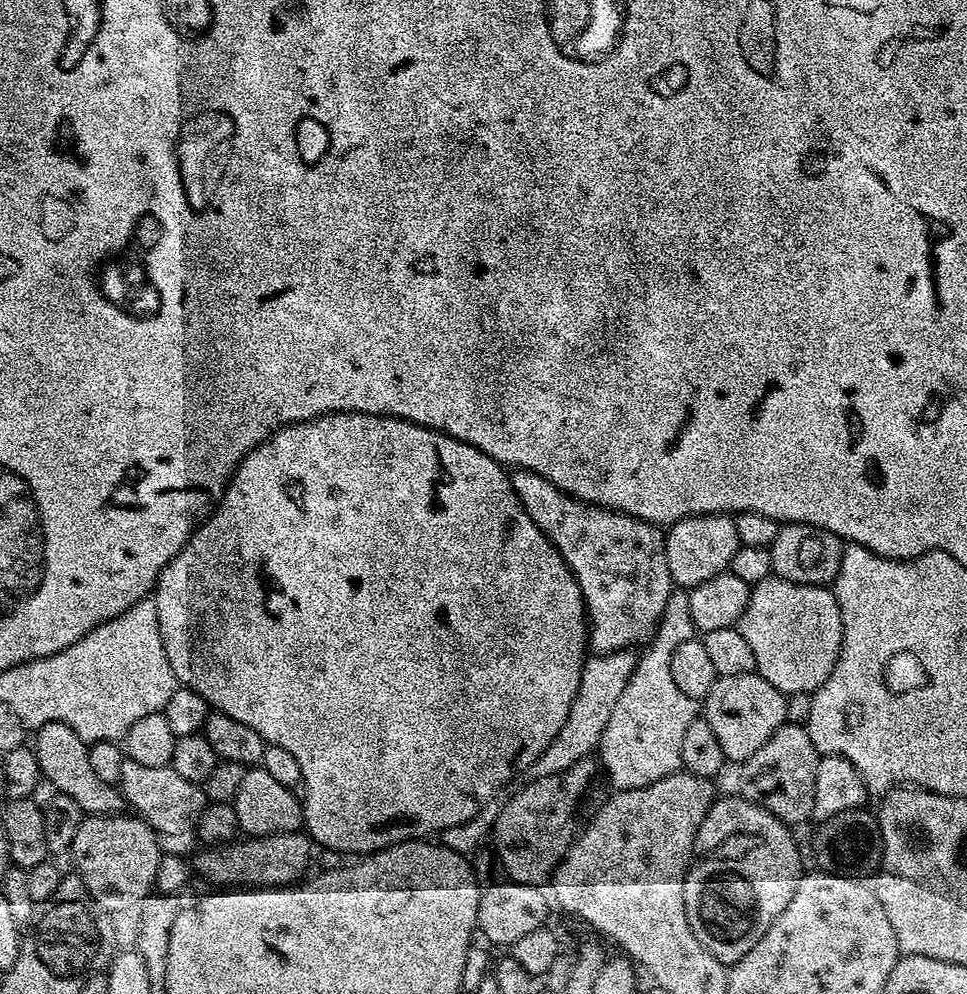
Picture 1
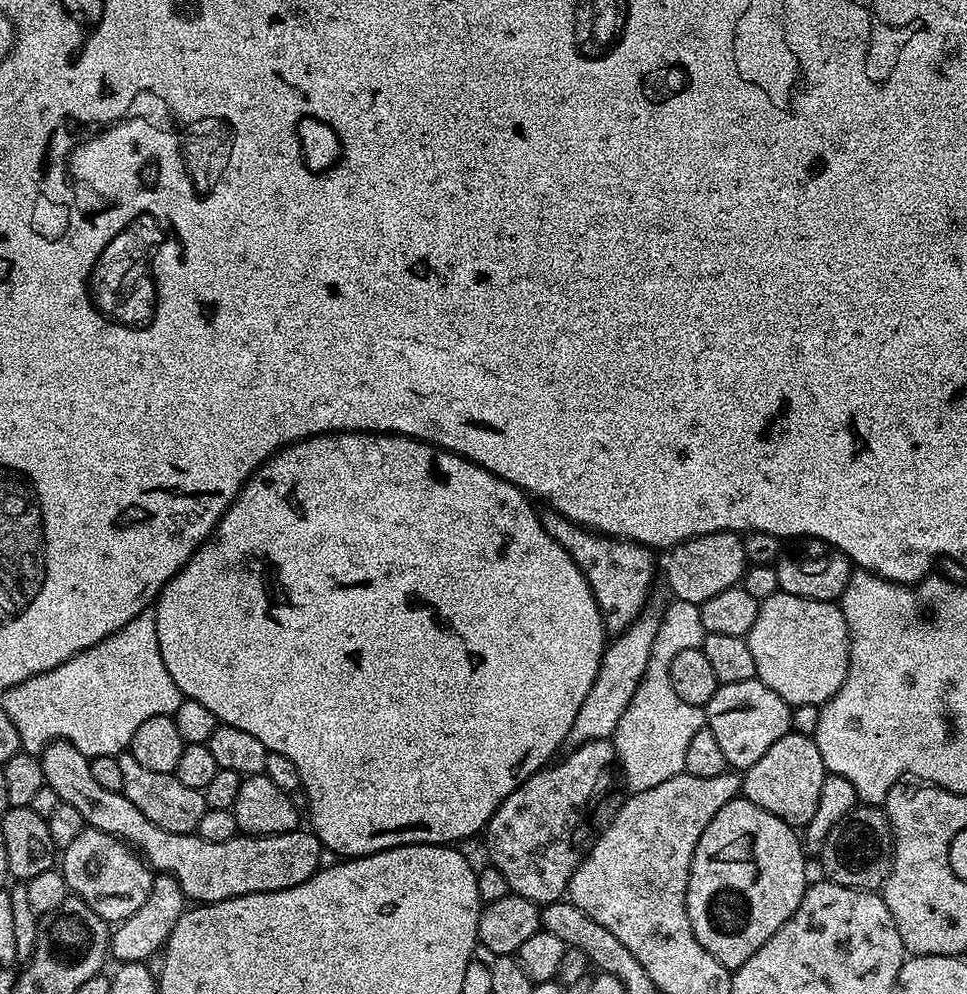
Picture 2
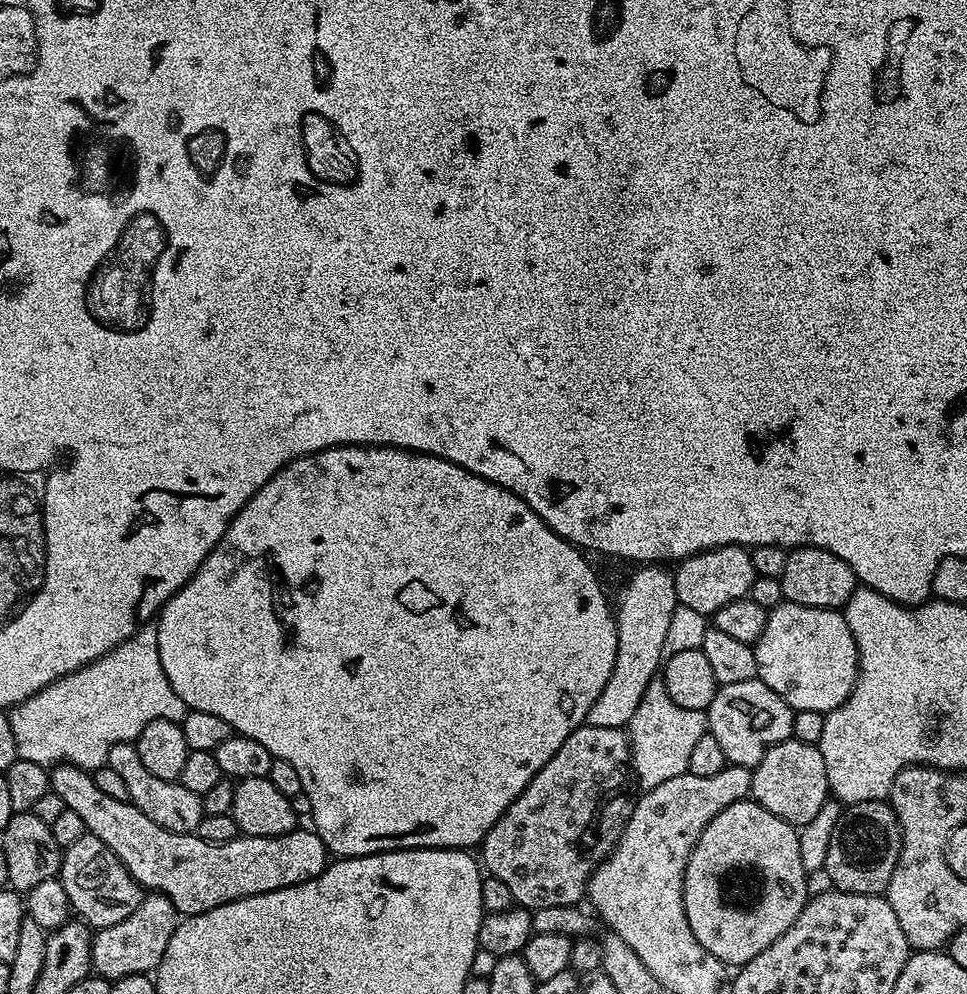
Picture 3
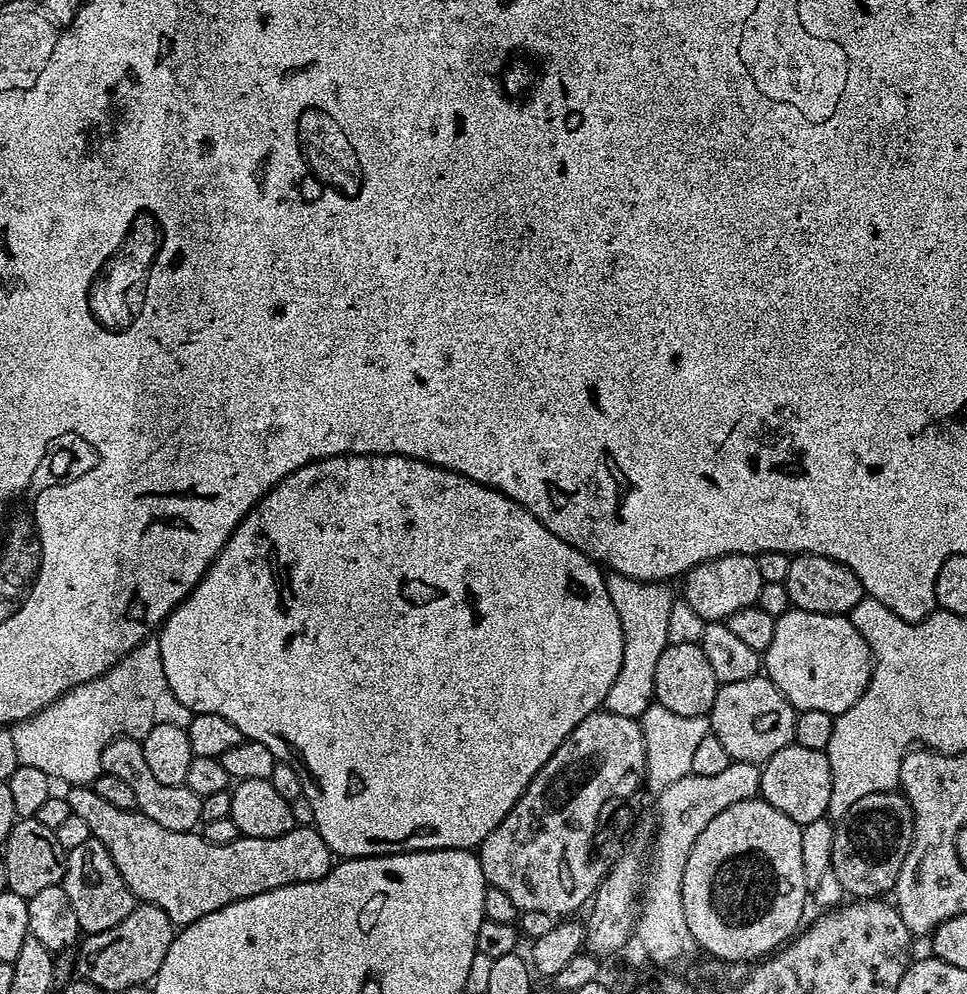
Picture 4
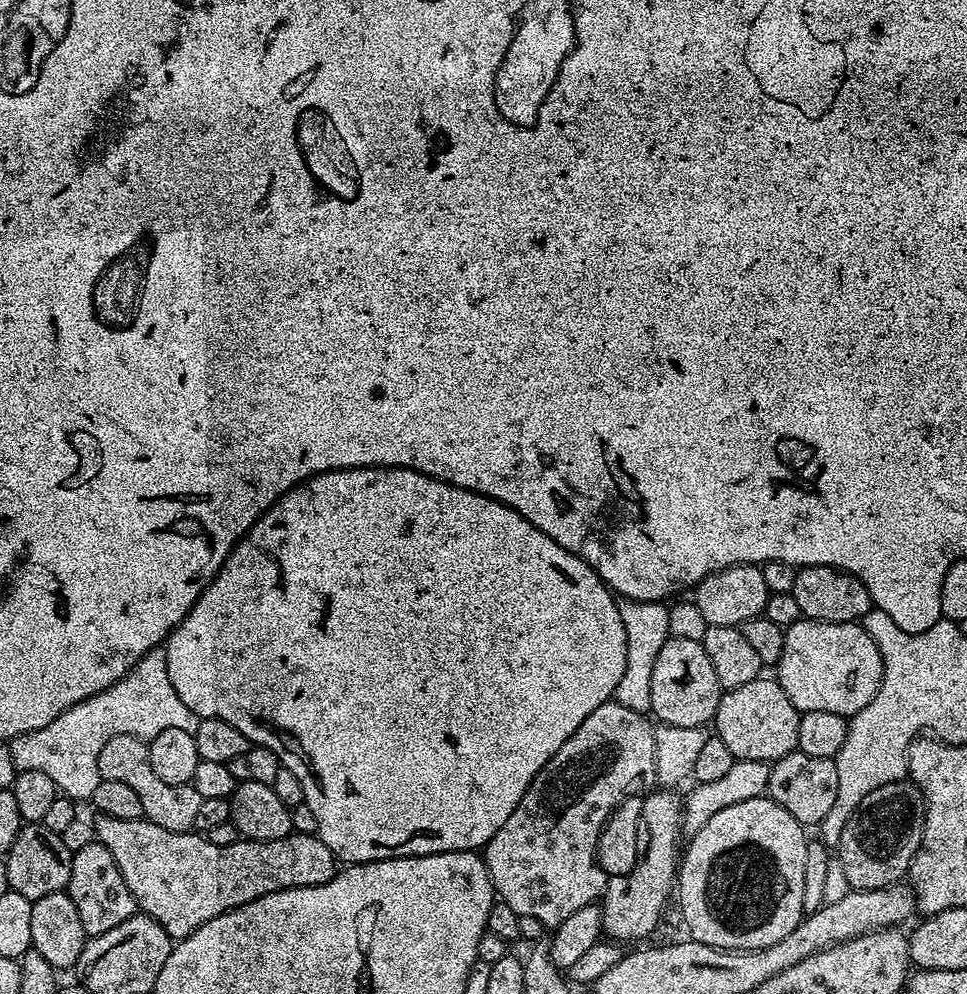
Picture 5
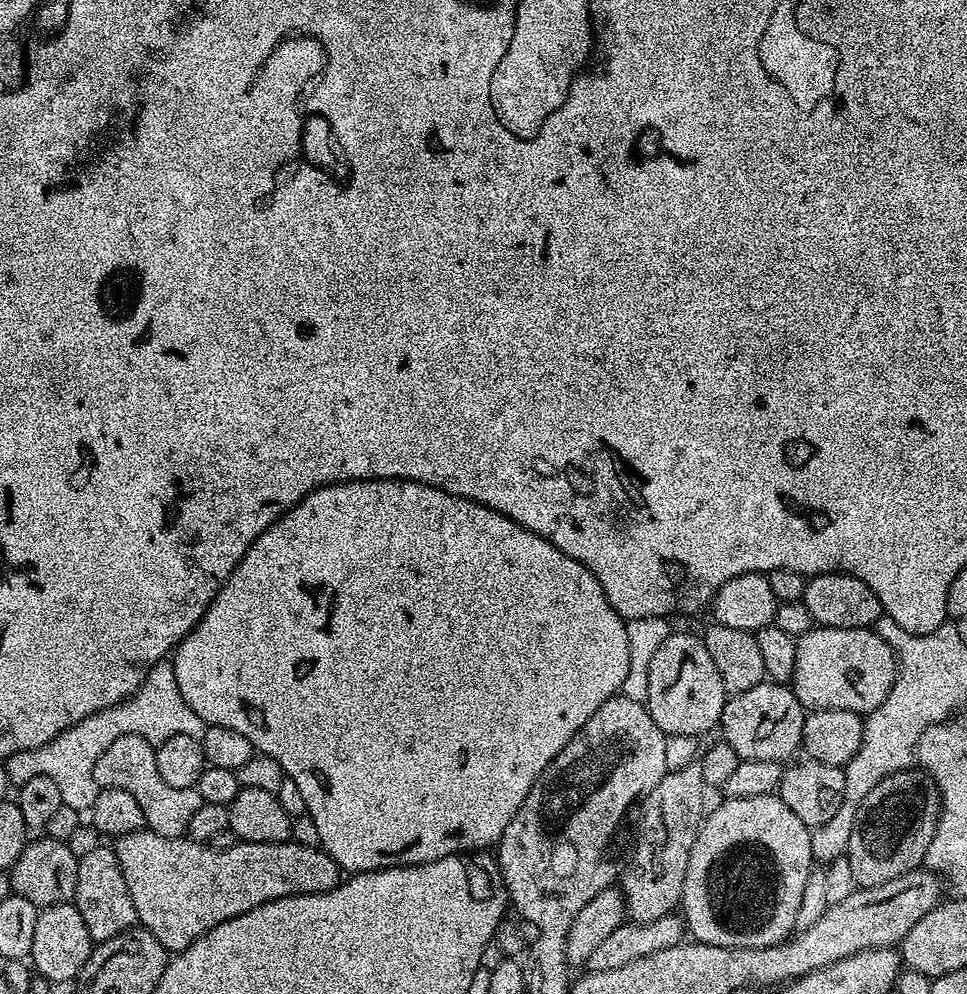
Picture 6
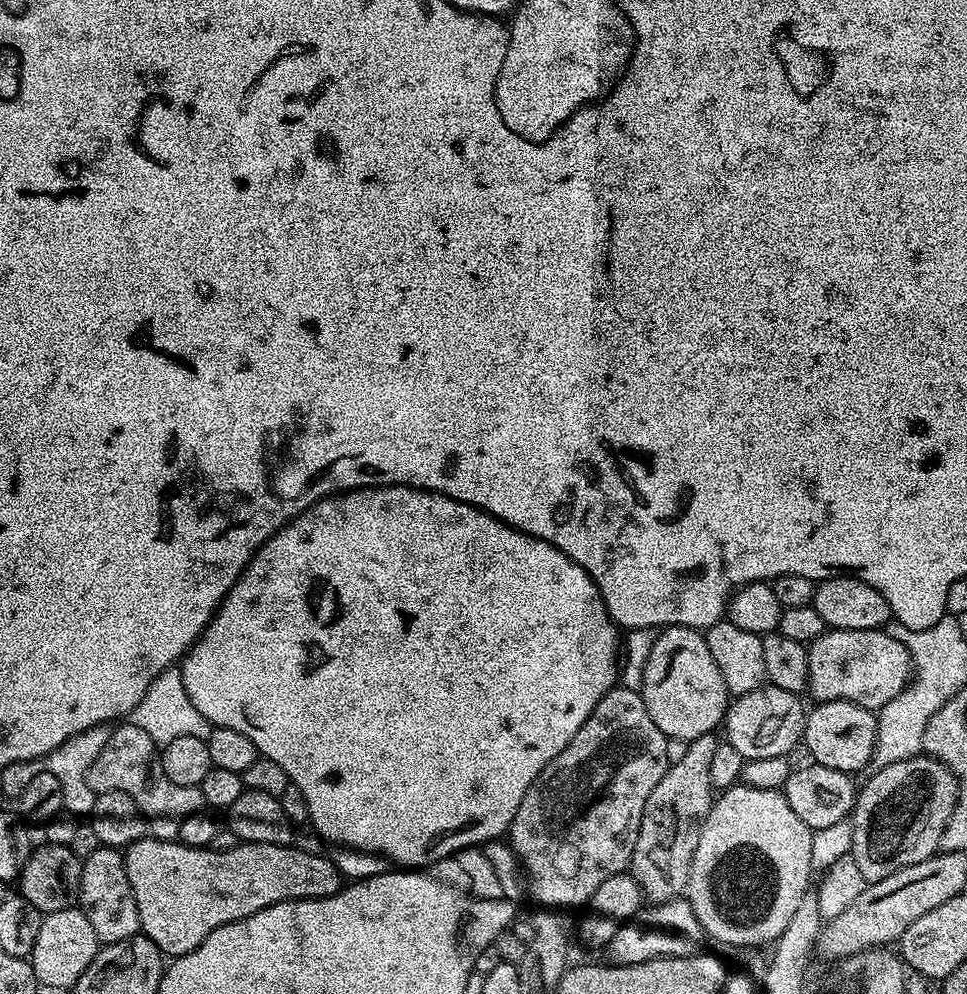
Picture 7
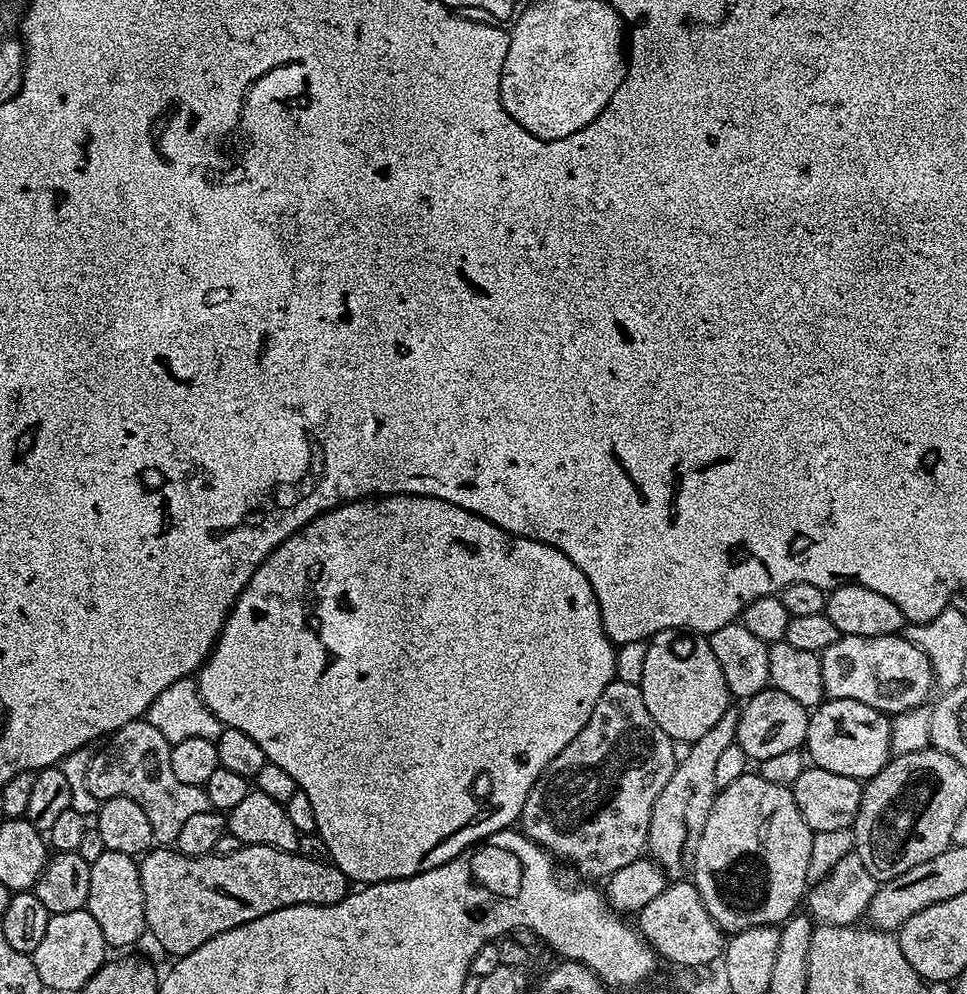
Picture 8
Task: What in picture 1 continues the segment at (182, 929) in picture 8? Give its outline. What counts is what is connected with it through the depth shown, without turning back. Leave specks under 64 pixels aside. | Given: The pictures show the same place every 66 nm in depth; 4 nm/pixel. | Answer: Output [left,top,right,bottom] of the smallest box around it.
[34,722,314,890]

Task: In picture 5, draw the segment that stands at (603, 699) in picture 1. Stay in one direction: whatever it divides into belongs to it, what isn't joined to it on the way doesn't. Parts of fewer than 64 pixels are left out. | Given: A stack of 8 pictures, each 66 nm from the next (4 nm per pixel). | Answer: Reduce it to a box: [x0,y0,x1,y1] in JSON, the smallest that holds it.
[615,600,670,713]

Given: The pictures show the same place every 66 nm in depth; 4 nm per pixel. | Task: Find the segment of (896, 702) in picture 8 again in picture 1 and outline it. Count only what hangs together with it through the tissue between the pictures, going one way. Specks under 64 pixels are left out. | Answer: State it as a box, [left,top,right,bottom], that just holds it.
[738,574,844,697]

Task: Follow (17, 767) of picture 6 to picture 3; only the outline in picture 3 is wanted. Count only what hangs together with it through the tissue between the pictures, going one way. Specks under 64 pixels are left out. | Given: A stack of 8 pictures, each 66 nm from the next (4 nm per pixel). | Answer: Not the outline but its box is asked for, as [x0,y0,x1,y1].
[7,622,186,770]

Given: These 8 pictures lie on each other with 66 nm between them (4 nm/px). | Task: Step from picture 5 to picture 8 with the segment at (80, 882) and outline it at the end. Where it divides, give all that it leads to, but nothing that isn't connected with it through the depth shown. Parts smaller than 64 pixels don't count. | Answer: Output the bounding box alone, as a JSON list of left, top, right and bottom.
[86,850,148,949]

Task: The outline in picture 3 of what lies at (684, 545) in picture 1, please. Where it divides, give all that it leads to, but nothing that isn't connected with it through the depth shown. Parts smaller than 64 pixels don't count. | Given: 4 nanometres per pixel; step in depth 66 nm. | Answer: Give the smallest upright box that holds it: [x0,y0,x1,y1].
[674,544,758,618]

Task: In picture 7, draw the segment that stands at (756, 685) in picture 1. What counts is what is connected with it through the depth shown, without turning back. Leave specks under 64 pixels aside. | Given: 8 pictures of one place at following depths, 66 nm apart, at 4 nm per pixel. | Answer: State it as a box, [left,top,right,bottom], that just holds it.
[722,686,806,760]

